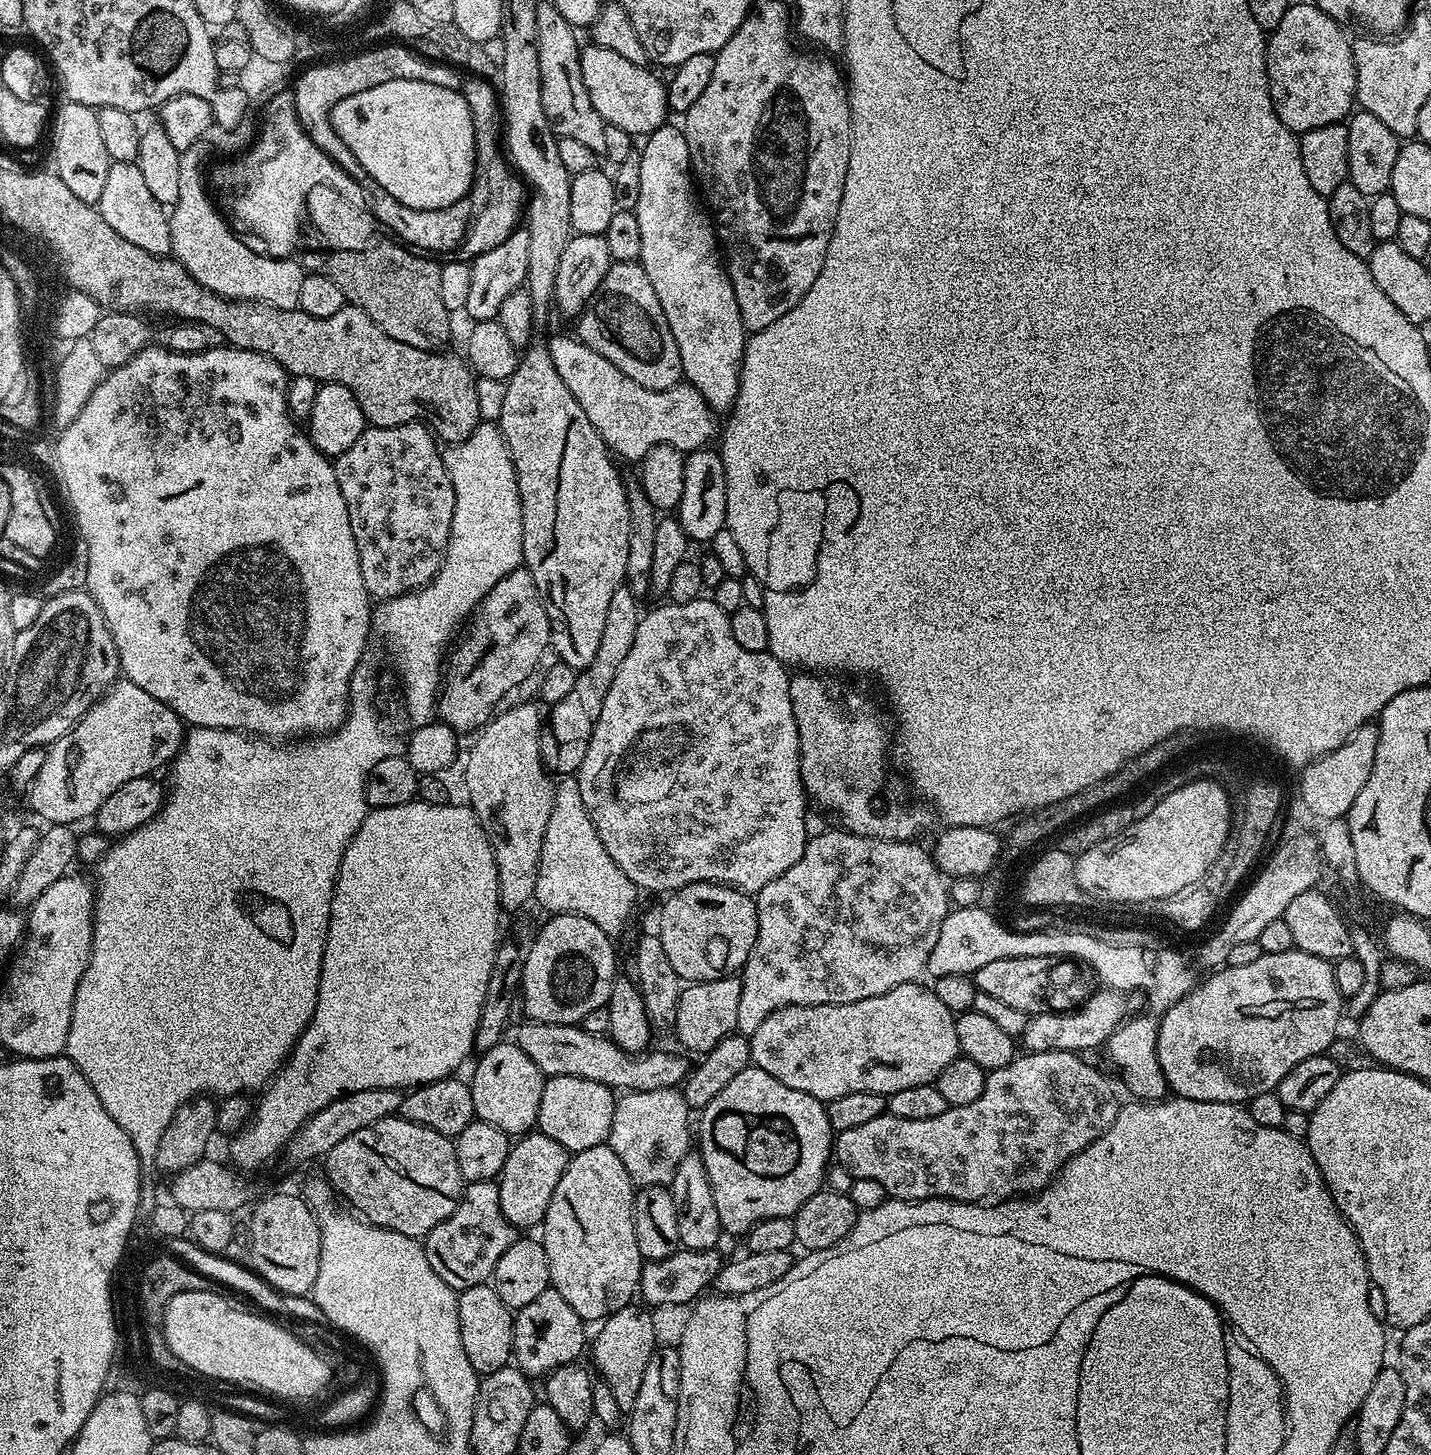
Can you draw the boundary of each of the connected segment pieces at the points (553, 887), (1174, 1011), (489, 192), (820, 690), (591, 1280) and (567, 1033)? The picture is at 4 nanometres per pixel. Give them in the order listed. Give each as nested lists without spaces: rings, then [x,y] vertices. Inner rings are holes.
[[[564,776],[555,785],[554,807],[546,824],[542,854],[539,856],[535,903],[538,902],[550,914],[574,913],[589,918],[608,936],[619,937],[636,902],[636,884],[626,877],[602,845],[576,778]]]
[[[1293,950],[1290,952],[1283,952],[1282,954],[1270,954],[1265,952],[1255,961],[1248,963],[1247,966],[1234,966],[1233,968],[1225,967],[1223,970],[1216,970],[1211,973],[1212,976],[1209,980],[1201,979],[1197,983],[1196,987],[1192,991],[1188,992],[1181,1000],[1174,1002],[1174,1006],[1167,1008],[1163,1014],[1159,1017],[1160,1025],[1158,1026],[1158,1038],[1156,1039],[1156,1053],[1158,1054],[1158,1066],[1162,1070],[1162,1074],[1168,1079],[1168,1087],[1176,1096],[1181,1096],[1187,1100],[1197,1100],[1198,1102],[1222,1102],[1223,1104],[1239,1104],[1243,1105],[1245,1102],[1252,1100],[1258,1094],[1266,1094],[1267,1092],[1274,1092],[1278,1085],[1282,1082],[1282,1078],[1286,1078],[1286,1074],[1290,1074],[1290,1070],[1294,1070],[1294,1066],[1298,1066],[1298,1062],[1306,1062],[1306,1058],[1311,1056],[1318,1056],[1329,1051],[1328,1048],[1332,1044],[1332,1039],[1336,1036],[1336,1027],[1339,1026],[1340,1020],[1336,1016],[1332,1016],[1332,1008],[1341,1007],[1342,997],[1338,986],[1334,982],[1334,970],[1332,969],[1333,961],[1323,960],[1318,958],[1314,954],[1306,954],[1299,950]]]
[[[469,75],[463,81],[462,91],[470,106],[470,116],[476,131],[478,169],[470,193],[472,217],[464,241],[458,249],[459,259],[470,262],[487,251],[494,250],[496,246],[501,246],[518,228],[526,208],[526,185],[502,151],[502,109],[497,85],[485,80],[483,76]]]
[[[800,670],[790,679],[790,702],[794,706],[794,718],[798,726],[798,742],[800,743],[800,781],[804,784],[805,793],[809,797],[812,796],[825,808],[825,813],[833,812],[840,819],[839,827],[846,832],[853,832],[859,836],[873,836],[874,838],[882,838],[883,840],[911,840],[915,841],[916,836],[920,836],[934,821],[934,812],[931,807],[911,808],[908,804],[884,804],[884,800],[880,795],[884,792],[884,783],[888,780],[888,752],[890,756],[890,744],[888,748],[888,720],[880,713],[880,708],[876,704],[871,704],[866,697],[860,692],[844,693],[844,688],[840,684],[835,684],[835,679],[825,678],[820,674],[813,674],[807,670]]]
[[[607,1143],[598,1146],[590,1146],[590,1150],[582,1150],[575,1153],[569,1159],[566,1170],[562,1174],[562,1178],[558,1178],[558,1186],[554,1186],[554,1198],[550,1198],[550,1206],[544,1215],[542,1225],[542,1243],[546,1250],[546,1262],[550,1266],[550,1278],[548,1279],[550,1287],[558,1294],[562,1294],[562,1298],[566,1298],[570,1310],[574,1310],[574,1314],[578,1314],[581,1320],[585,1322],[603,1322],[608,1317],[613,1316],[618,1310],[629,1307],[633,1303],[632,1295],[637,1295],[640,1287],[640,1272],[642,1267],[642,1257],[638,1250],[638,1238],[636,1237],[636,1227],[634,1226],[634,1202],[636,1201],[636,1192],[630,1174],[626,1170],[626,1166],[622,1166],[622,1158],[618,1158],[618,1154],[614,1154],[614,1150],[609,1148]]]
[[[528,1020],[517,1030],[514,1043],[538,1066],[545,1077],[573,1076],[590,1082],[602,1082],[606,1087],[624,1092],[645,1092],[655,1088],[679,1089],[688,1078],[689,1057],[676,1052],[642,1053],[623,1052],[607,1035],[595,1036],[583,1026],[574,1024],[551,1024]],[[684,1055],[684,1056],[679,1056]]]

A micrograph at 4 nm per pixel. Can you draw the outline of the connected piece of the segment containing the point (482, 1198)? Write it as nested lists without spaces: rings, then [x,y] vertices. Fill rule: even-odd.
[[[473,1180],[460,1195],[458,1206],[450,1218],[438,1222],[434,1230],[423,1237],[426,1262],[446,1282],[446,1286],[463,1290],[491,1281],[498,1258],[518,1239],[517,1229],[502,1214],[500,1185],[491,1180]]]

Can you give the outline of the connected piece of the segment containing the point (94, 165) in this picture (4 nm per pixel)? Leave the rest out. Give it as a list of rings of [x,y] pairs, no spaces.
[[[64,102],[50,120],[50,136],[52,132],[52,160],[57,176],[66,182],[77,198],[93,206],[104,200],[106,182],[110,178],[110,170],[114,161],[106,154],[106,145],[98,127],[98,114],[95,108]]]

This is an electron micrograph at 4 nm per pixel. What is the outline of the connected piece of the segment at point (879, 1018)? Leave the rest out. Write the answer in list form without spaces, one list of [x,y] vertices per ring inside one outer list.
[[[913,982],[894,986],[894,990],[886,990],[886,994],[878,994],[874,998],[862,998],[862,1002],[791,1004],[785,1008],[779,1008],[774,1014],[770,1014],[764,1019],[762,1026],[758,1026],[758,1030],[754,1030],[754,1034],[750,1037],[752,1045],[751,1063],[755,1067],[766,1070],[766,1074],[778,1078],[778,1082],[782,1082],[794,1090],[802,1090],[802,1094],[810,1094],[815,1100],[821,1102],[842,1098],[842,1094],[854,1094],[855,1092],[876,1092],[879,1096],[887,1097],[898,1090],[906,1090],[909,1086],[933,1083],[938,1078],[938,1074],[942,1074],[942,1070],[946,1070],[946,1066],[950,1066],[950,1062],[954,1062],[956,1057],[960,1055],[960,1047],[958,1046],[956,1016],[950,1010],[946,1010],[946,1006],[942,1006],[942,1002],[938,1002],[938,998],[932,993],[931,987],[924,985],[923,988],[922,985],[923,983]]]

